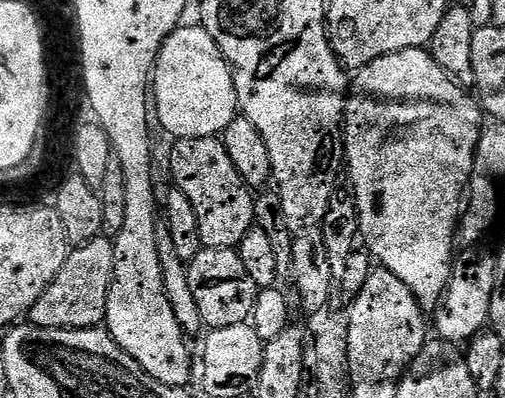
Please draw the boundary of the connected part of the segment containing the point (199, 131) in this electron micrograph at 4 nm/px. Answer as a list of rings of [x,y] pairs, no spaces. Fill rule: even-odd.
[[[202,24],[186,25],[165,39],[155,61],[153,113],[158,128],[160,125],[171,139],[219,137],[239,113],[231,66],[223,58],[213,35],[209,35]]]

